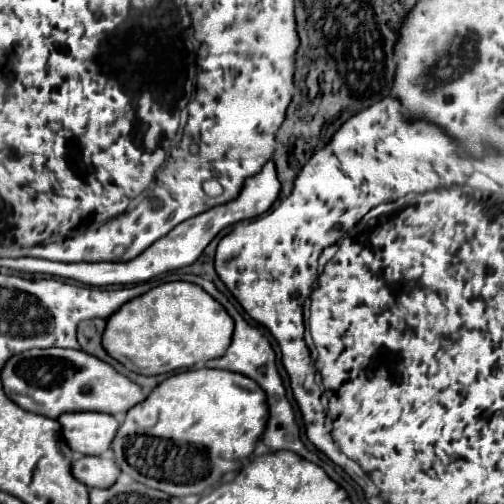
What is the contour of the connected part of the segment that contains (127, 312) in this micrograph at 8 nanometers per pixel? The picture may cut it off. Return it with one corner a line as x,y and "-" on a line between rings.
171,281
127,301
109,317
103,347
123,367
139,375
159,375
187,369
225,355
233,337
233,319
207,295
205,289
185,281

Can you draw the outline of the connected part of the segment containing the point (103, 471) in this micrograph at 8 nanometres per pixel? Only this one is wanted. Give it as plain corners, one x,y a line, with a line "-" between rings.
81,457
79,461
73,463
73,475
81,483
85,483
89,489
91,487
111,487
121,471
113,463
113,459
103,459
103,457

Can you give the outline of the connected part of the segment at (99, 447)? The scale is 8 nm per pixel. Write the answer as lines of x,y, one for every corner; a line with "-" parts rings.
65,413
59,417
67,445
79,455
101,455
111,449
119,421
107,413

